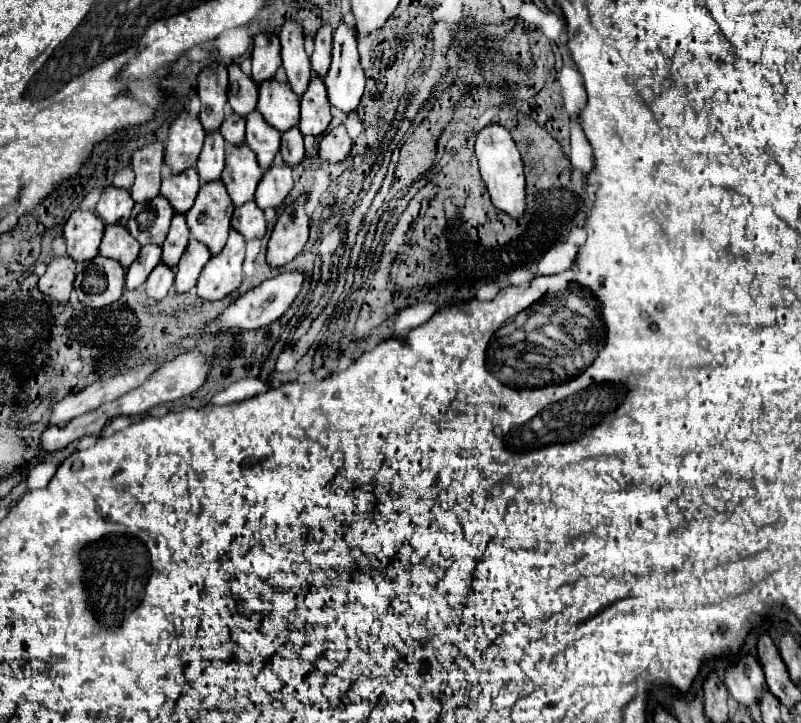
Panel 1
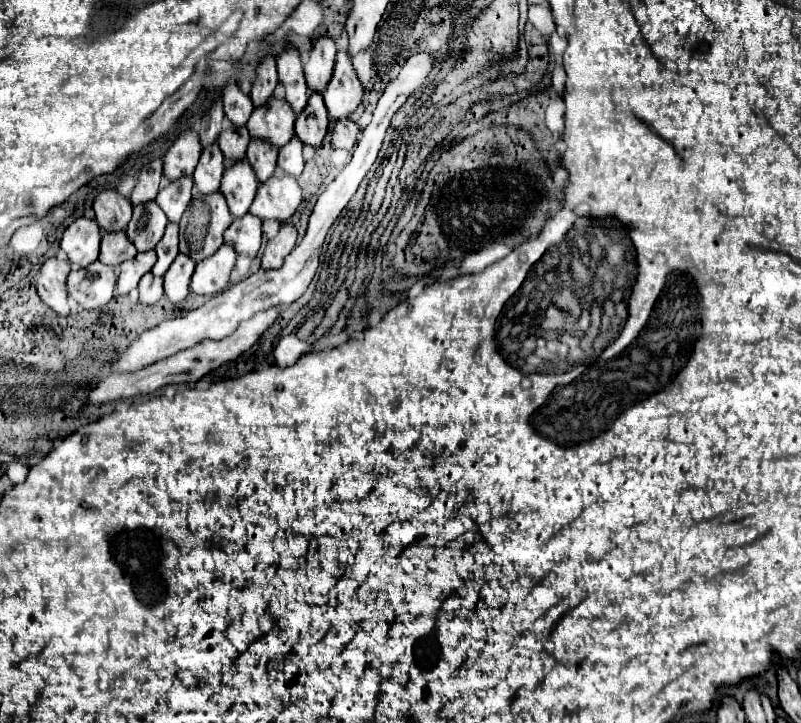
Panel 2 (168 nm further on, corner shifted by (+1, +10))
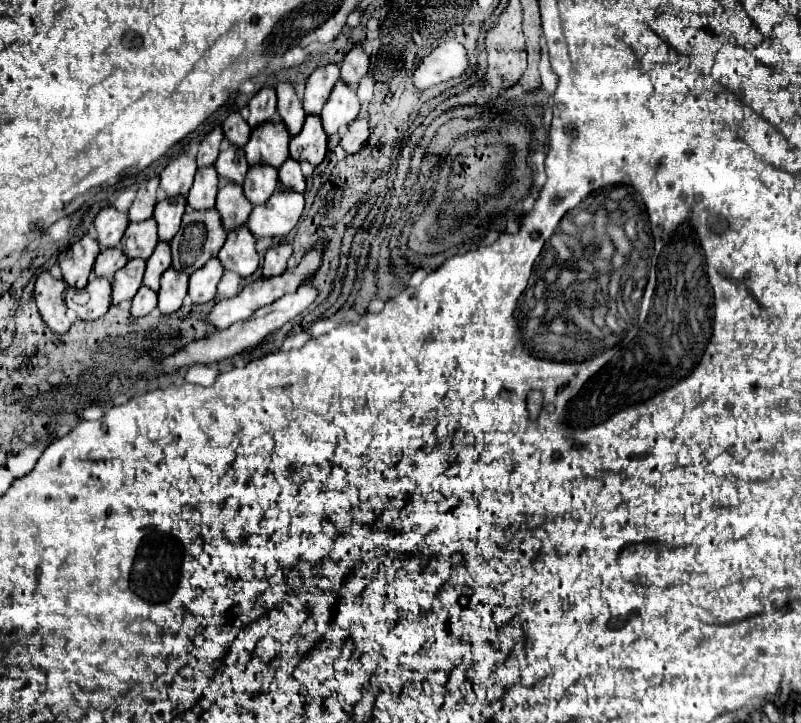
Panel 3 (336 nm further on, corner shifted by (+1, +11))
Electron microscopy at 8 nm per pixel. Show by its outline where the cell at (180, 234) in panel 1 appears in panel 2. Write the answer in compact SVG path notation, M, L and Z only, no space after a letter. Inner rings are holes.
M169 223L163 239L155 247L155 251L157 251L157 263L153 265L155 275L163 275L169 269L169 265L175 261L175 257L179 253L177 247L179 247L179 225Z

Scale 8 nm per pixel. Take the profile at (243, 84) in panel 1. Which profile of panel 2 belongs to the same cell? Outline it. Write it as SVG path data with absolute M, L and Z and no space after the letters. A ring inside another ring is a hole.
M229 81L223 89L223 105L225 105L225 115L235 127L243 127L253 111L253 101L247 93L239 89L235 81Z

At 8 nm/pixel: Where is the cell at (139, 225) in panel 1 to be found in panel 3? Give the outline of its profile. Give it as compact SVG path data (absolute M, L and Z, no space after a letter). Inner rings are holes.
M151 218L151 220L139 222L139 224L129 224L119 248L123 250L123 254L129 260L133 260L133 258L147 260L153 254L157 242L159 242L157 228L155 228L155 220Z

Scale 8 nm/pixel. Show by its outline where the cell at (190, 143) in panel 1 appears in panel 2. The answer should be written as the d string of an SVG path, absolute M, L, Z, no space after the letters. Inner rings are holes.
M185 129L163 157L163 173L169 181L175 181L181 175L191 175L199 161L201 149L199 135L193 129Z

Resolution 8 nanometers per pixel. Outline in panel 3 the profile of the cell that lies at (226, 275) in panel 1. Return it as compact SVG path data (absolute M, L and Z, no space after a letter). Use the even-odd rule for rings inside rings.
M211 258L203 268L199 268L189 278L189 296L193 304L205 304L211 302L217 294L217 284L223 276L223 266L217 258Z

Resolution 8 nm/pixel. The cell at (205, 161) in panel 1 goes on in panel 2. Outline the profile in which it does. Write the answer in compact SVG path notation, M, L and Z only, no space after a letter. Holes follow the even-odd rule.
M211 143L203 149L199 163L193 171L193 181L201 193L213 193L219 189L223 177L223 153L217 143Z

